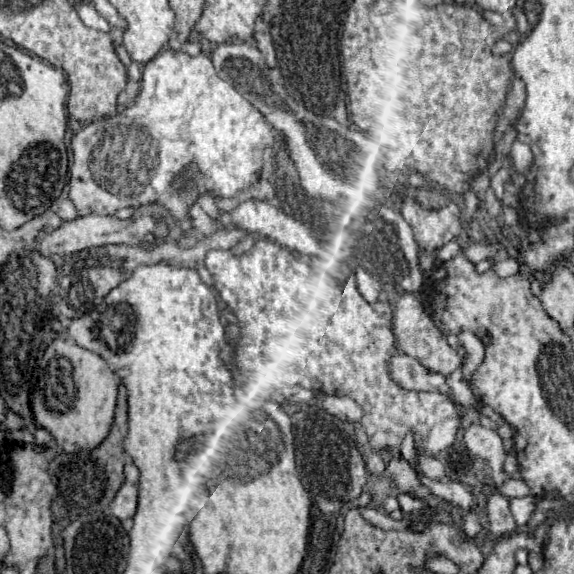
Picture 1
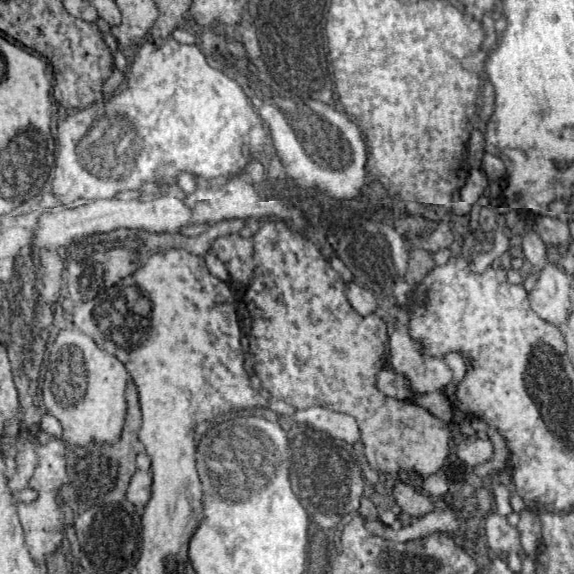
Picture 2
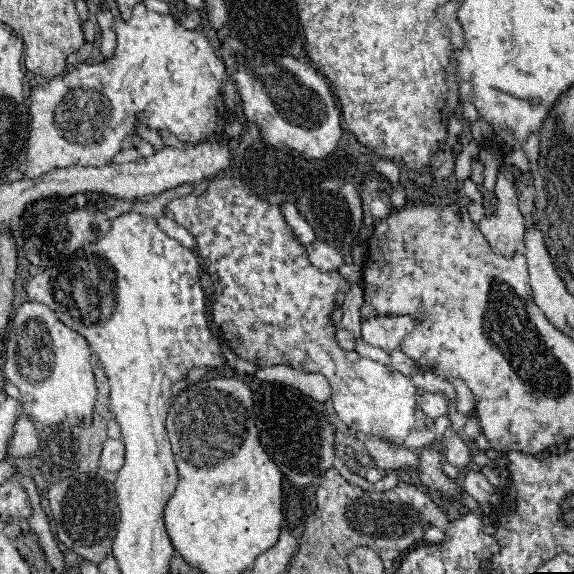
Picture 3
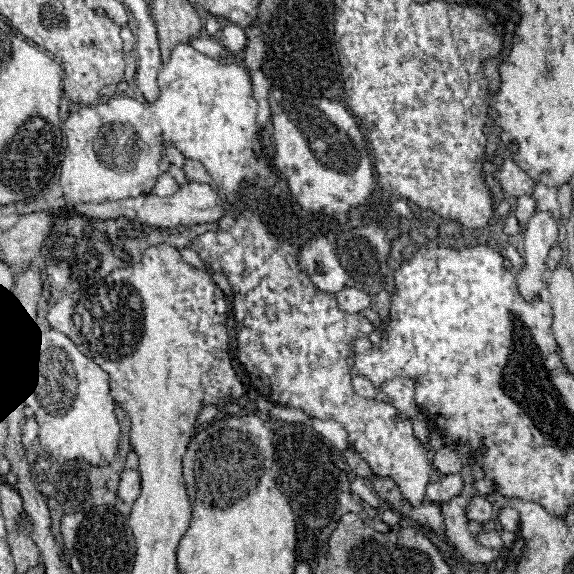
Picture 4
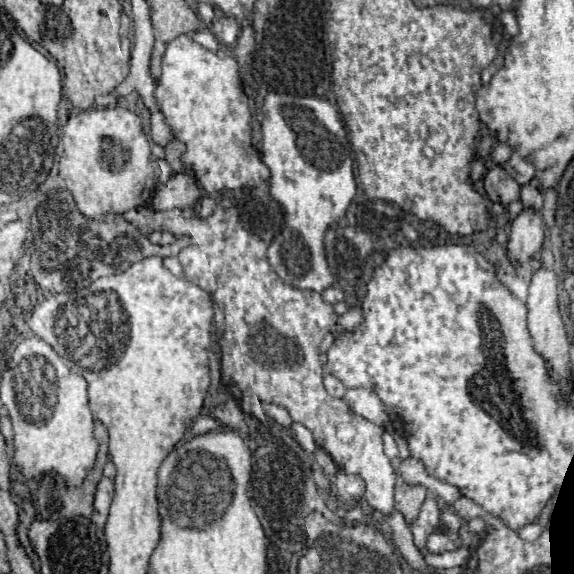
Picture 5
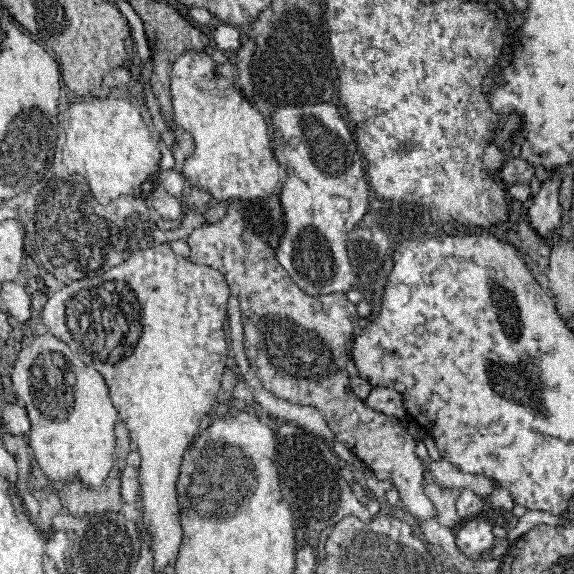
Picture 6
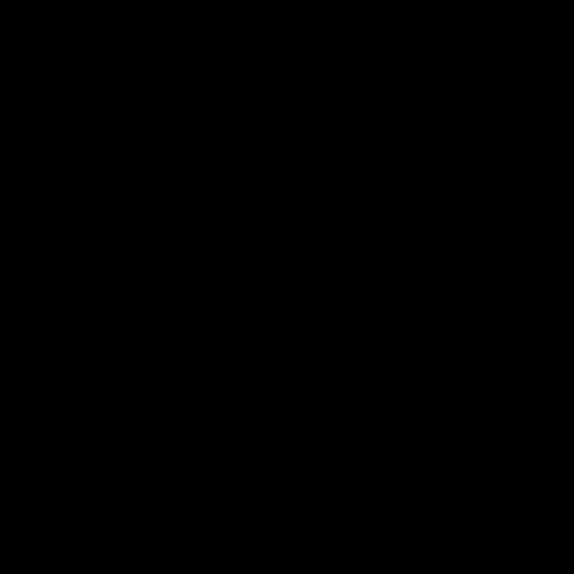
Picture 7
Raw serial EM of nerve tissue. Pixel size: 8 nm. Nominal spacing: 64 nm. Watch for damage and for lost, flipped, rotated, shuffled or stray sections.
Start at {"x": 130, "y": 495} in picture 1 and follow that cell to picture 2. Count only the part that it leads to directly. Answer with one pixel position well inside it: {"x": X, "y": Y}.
{"x": 140, "y": 492}

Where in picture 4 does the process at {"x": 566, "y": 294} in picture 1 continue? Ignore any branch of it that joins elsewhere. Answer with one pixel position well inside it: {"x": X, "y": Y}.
{"x": 541, "y": 235}

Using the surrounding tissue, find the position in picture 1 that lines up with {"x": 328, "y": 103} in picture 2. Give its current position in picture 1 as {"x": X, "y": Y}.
{"x": 342, "y": 119}

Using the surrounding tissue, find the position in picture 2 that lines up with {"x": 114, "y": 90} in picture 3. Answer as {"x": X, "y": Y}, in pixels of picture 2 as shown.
{"x": 140, "y": 123}

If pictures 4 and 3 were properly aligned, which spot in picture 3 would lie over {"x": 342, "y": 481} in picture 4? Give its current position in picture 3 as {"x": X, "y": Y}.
{"x": 325, "y": 437}

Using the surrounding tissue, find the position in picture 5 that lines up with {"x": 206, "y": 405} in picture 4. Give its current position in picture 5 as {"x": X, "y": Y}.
{"x": 186, "y": 420}

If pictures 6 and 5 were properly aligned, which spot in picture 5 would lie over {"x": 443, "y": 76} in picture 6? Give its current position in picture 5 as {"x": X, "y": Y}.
{"x": 435, "y": 81}

